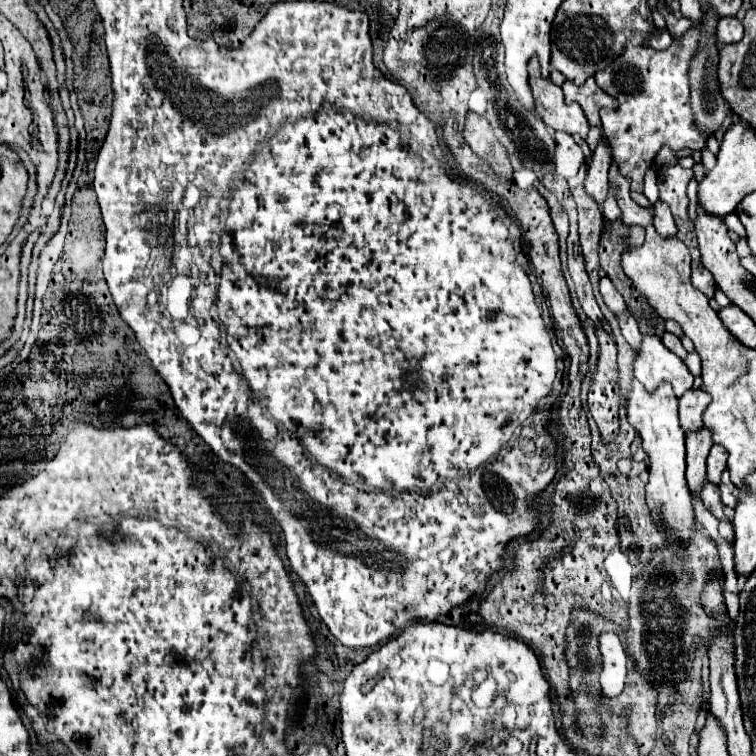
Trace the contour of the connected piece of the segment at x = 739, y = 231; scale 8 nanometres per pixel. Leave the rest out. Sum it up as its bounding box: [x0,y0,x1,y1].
[724,212,746,237]

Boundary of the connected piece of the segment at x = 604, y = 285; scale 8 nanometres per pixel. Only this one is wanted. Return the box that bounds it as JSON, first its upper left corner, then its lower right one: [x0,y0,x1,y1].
[600,278,626,314]

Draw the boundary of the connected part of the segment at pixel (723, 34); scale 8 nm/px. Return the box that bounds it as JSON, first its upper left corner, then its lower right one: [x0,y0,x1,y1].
[716,18,744,44]

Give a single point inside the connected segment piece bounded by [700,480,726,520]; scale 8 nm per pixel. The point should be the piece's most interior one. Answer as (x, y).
(709, 493)

